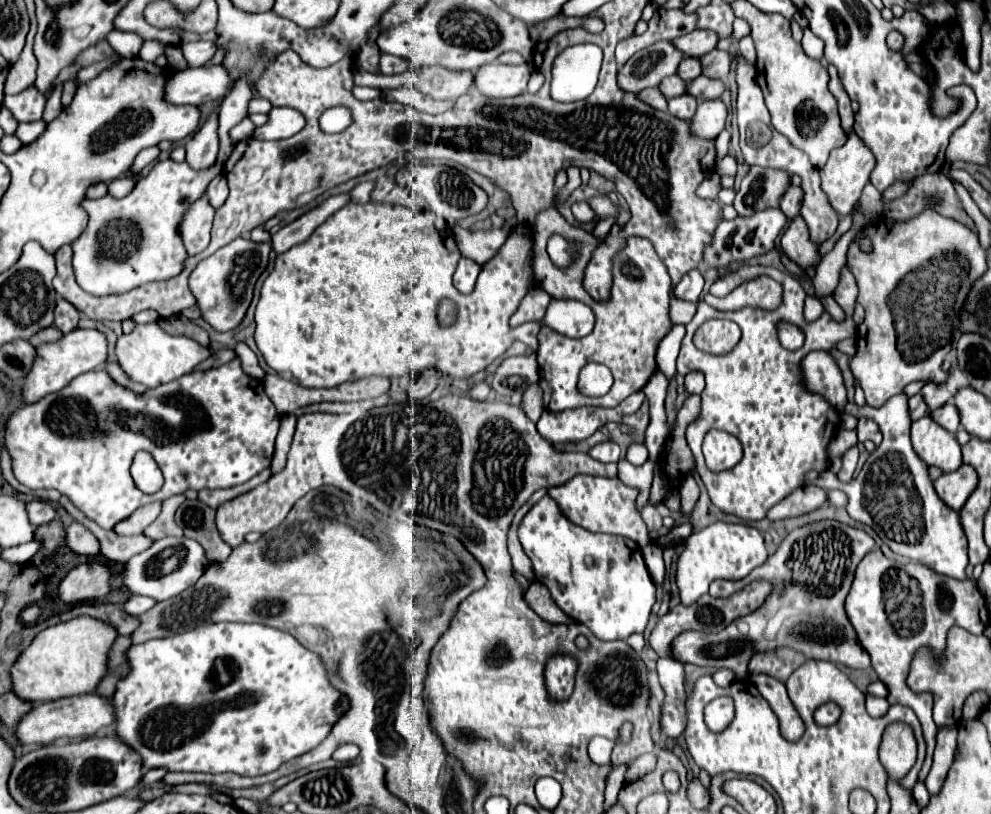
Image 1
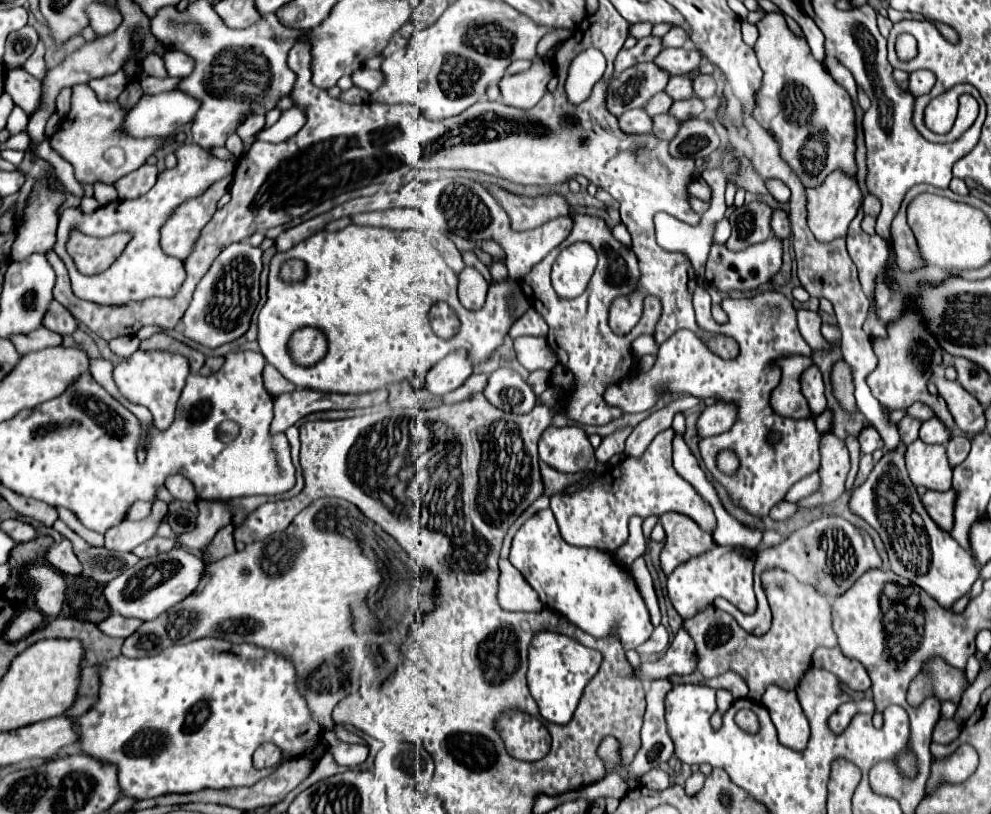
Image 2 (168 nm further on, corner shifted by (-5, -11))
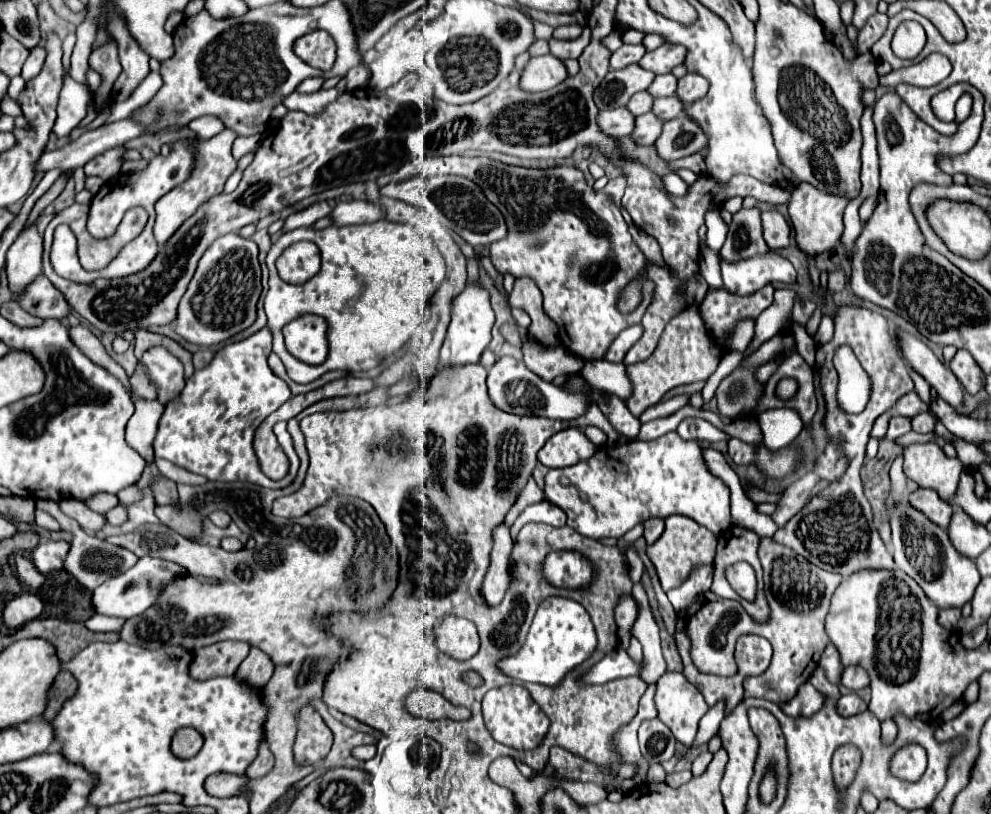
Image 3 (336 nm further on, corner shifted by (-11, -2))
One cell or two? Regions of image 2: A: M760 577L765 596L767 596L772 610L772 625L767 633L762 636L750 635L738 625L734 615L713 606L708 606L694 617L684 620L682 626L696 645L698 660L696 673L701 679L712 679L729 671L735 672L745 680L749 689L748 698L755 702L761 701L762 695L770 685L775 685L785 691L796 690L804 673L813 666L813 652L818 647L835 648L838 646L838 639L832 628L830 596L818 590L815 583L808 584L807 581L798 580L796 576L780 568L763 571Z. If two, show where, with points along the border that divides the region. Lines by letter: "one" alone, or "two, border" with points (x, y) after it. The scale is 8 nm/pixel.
A: one

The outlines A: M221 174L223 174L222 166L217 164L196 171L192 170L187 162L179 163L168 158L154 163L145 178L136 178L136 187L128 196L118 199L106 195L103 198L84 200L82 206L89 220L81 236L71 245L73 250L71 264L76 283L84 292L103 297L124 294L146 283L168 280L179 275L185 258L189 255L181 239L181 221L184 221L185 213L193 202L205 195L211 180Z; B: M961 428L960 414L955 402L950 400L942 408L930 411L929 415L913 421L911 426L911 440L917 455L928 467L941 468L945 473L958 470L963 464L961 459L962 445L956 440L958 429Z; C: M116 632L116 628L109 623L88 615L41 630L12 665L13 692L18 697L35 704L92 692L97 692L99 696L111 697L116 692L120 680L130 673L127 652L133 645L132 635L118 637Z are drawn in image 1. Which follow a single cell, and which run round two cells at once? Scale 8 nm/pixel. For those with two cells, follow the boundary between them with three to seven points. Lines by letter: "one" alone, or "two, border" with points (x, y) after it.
A: one
B: two, border (929, 415), (942, 426), (954, 435)
C: two, border (117, 636), (108, 651), (104, 677), (96, 686), (97, 691)

